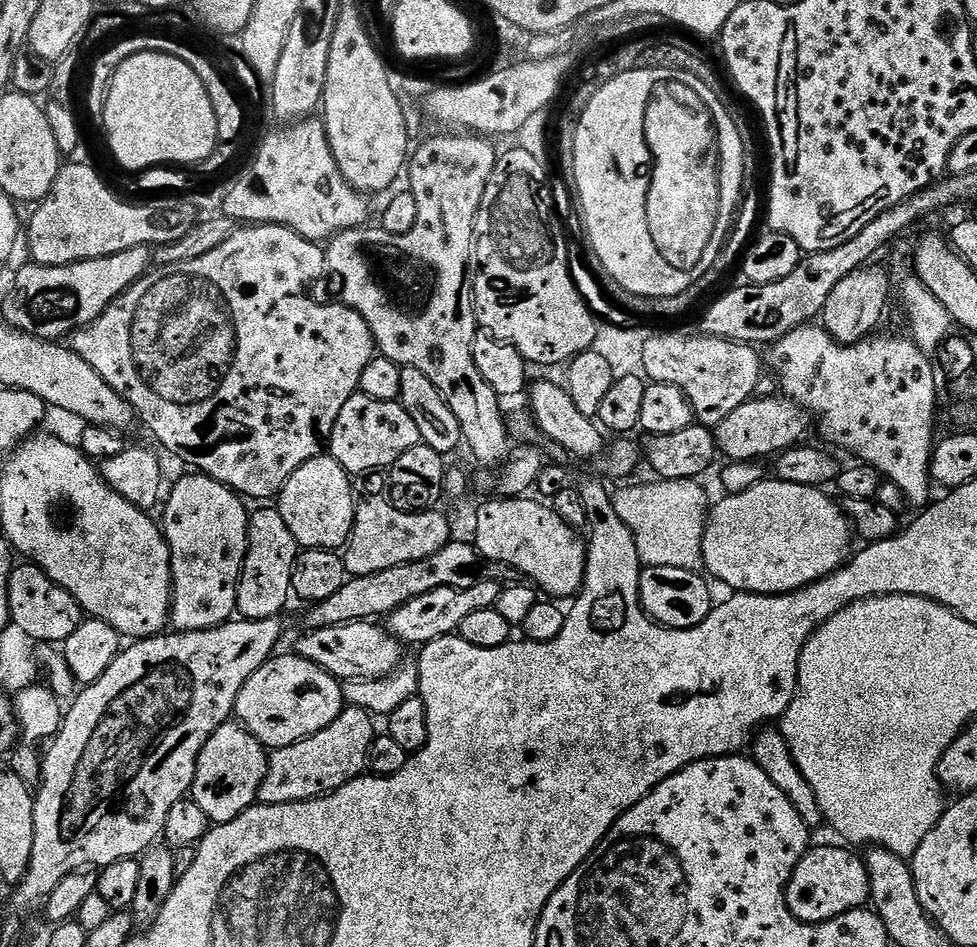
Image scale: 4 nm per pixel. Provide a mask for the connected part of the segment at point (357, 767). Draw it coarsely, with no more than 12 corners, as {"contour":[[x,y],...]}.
{"contour":[[344,711],[275,749],[261,804],[329,796],[365,775],[373,717]]}

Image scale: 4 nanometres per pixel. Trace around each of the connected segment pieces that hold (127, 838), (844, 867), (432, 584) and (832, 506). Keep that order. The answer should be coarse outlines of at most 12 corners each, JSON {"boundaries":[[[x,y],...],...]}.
{"boundaries":[[[283,619],[129,643],[63,713],[12,908],[131,860]],[[809,847],[784,897],[821,924],[869,903],[863,859]],[[473,543],[351,577],[315,603],[310,630],[391,615],[430,590],[482,578]],[[761,479],[711,505],[703,567],[797,592],[849,559],[827,491]]]}

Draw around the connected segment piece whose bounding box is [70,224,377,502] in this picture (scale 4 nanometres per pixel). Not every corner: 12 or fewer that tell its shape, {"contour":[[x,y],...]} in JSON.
{"contour":[[237,227],[70,347],[272,502],[377,351],[325,249]]}

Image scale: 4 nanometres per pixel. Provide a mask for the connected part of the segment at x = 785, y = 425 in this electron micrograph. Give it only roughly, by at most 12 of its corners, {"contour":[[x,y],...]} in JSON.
{"contour":[[753,398],[715,425],[719,455],[760,462],[805,439],[787,398]]}

